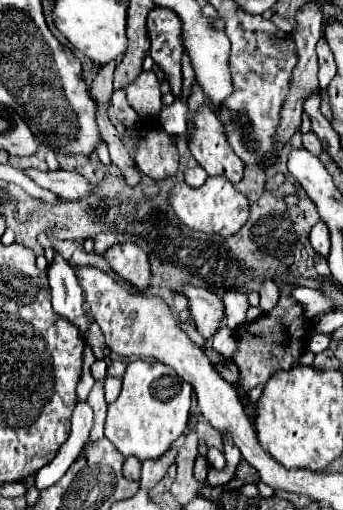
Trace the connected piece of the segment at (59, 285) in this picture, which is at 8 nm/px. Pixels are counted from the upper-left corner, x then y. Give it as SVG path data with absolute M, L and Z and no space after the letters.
M55 251L53 263L47 275L49 275L49 287L51 287L55 313L59 313L61 317L67 317L85 335L89 327L89 319L83 307L85 297L83 297L83 289L79 287L75 269L71 267L67 259L63 259L61 253Z

